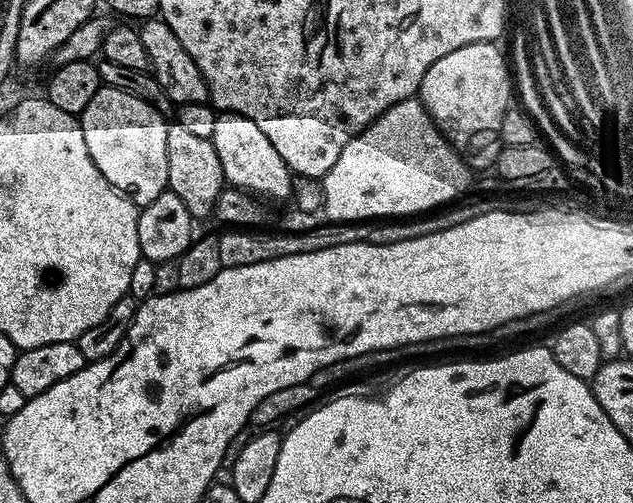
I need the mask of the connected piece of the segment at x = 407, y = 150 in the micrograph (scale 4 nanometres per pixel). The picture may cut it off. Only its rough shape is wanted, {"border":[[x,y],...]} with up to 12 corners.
{"border":[[417,98],[348,141],[325,218],[418,217],[472,171]]}

